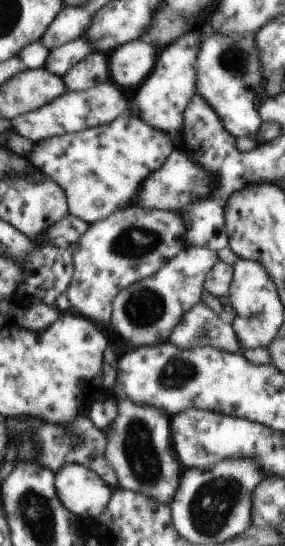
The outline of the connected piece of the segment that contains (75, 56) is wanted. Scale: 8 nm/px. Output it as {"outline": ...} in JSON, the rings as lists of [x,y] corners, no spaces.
{"outline":[[[85,36],[67,42],[65,45],[52,49],[43,66],[50,74],[58,75],[61,79],[77,62],[97,52],[90,39]]]}

